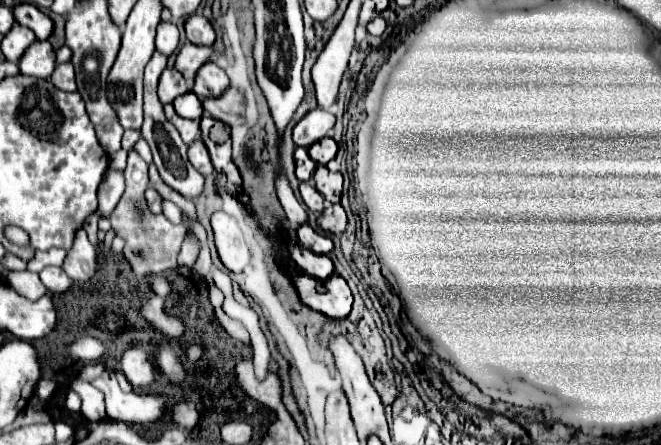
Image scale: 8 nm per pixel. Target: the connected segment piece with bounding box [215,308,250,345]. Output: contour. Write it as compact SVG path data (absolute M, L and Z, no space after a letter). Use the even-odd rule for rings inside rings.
M222 308L216 309L215 314L220 325L222 325L232 338L236 341L240 341L240 343L244 343L244 345L250 343L249 334L239 321L229 317Z

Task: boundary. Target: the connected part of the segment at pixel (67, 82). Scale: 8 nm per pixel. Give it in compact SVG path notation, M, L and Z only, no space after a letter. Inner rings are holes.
M62 63L56 67L56 71L52 73L50 81L62 89L62 91L76 91L76 81L74 81L74 71L70 63Z

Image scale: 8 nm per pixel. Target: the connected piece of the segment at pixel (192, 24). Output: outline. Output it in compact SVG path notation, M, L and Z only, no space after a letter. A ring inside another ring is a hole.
M190 15L186 19L186 37L196 45L214 45L216 33L212 27L212 21L208 21L202 15Z

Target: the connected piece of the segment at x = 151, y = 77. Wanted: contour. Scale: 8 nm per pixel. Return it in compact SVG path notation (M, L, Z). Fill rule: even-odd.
M158 51L154 53L152 61L146 65L146 73L144 73L144 125L142 125L142 139L146 139L146 143L152 149L154 155L154 163L158 167L160 177L178 193L182 193L184 197L196 197L202 193L202 185L204 185L204 177L192 167L192 163L188 161L188 145L180 139L180 133L176 131L176 127L172 127L172 123L168 123L162 103L156 95L156 85L158 85L158 77L166 67L166 57L160 55Z

